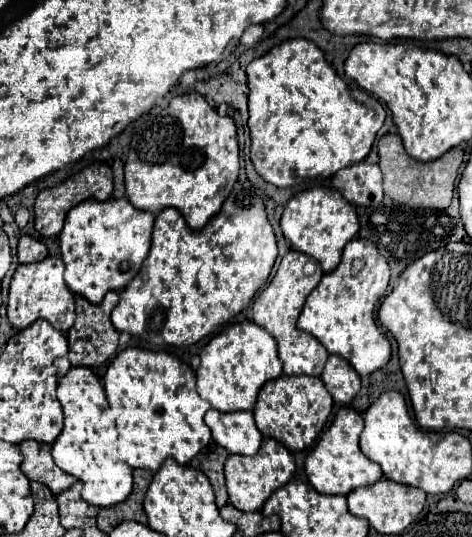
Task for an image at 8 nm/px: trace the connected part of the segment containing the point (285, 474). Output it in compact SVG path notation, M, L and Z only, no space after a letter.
M265 437L261 443L261 449L257 455L253 457L245 457L245 455L229 455L225 461L225 481L227 481L227 493L229 493L229 501L233 507L237 507L239 511L261 511L263 503L269 499L269 495L279 489L281 485L285 485L291 475L295 471L295 461L291 451L279 443L277 439Z

